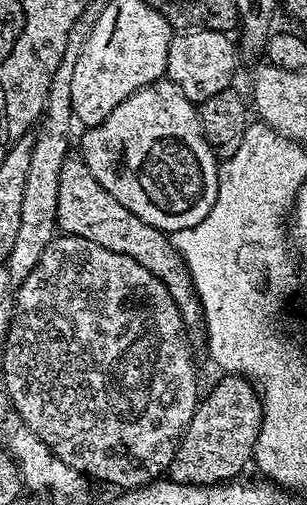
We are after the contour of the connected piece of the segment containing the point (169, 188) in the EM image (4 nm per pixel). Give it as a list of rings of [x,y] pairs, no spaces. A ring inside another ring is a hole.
[[[161,78],[140,88],[114,106],[104,121],[91,125],[85,132],[88,133],[80,140],[78,156],[98,180],[98,185],[143,222],[171,234],[198,226],[198,222],[210,214],[210,206],[214,206],[218,194],[218,157],[206,142],[197,105],[184,97],[174,81]]]

